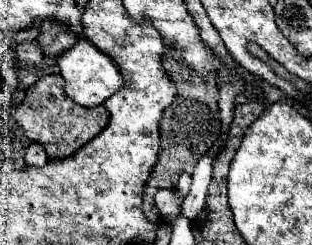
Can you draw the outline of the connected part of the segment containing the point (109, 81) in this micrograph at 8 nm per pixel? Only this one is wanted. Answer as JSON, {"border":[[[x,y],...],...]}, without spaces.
{"border":[[[84,38],[78,40],[78,42],[74,44],[74,48],[56,54],[54,60],[56,60],[58,68],[60,68],[60,74],[62,74],[64,82],[66,82],[66,86],[64,86],[66,94],[68,94],[74,102],[78,102],[78,104],[82,104],[82,106],[88,106],[88,108],[98,106],[98,104],[102,104],[106,98],[110,98],[110,94],[114,94],[114,92],[118,90],[118,86],[122,86],[122,74],[118,74],[118,66],[114,66],[108,56],[104,56],[102,52],[98,52],[98,50],[96,50],[88,40],[84,40]]]}

